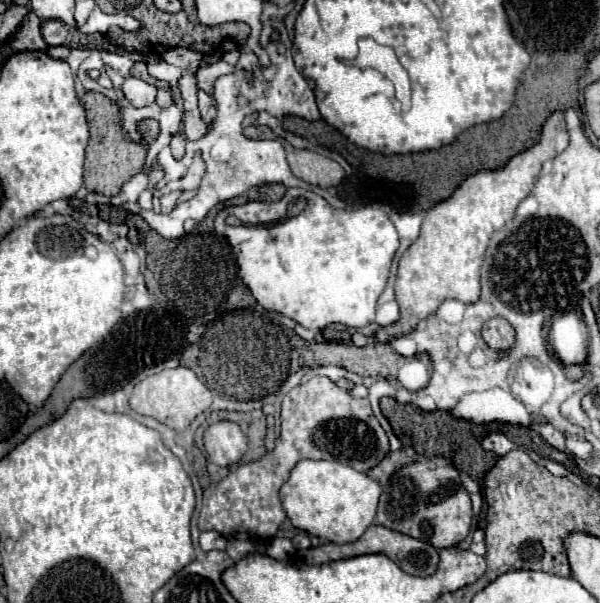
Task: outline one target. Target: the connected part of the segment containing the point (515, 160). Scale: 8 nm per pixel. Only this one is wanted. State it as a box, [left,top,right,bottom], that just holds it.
[373,112,569,342]

